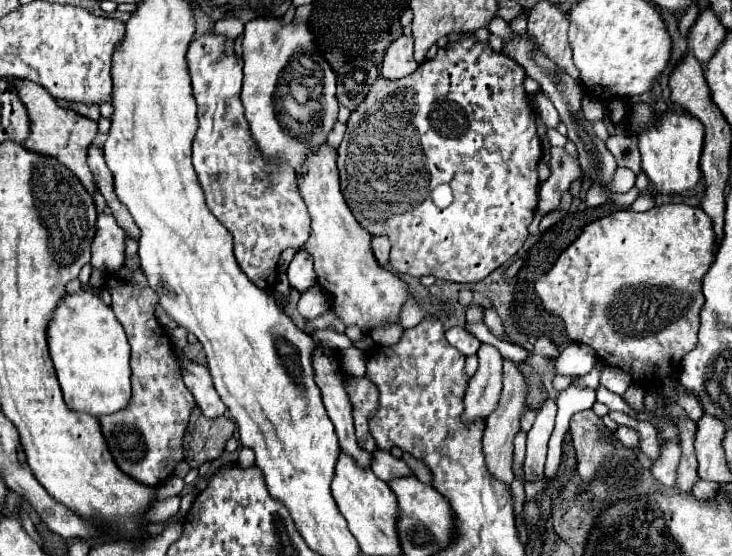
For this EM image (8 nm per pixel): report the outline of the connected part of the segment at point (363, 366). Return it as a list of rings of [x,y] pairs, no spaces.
[[[349,348],[341,354],[341,368],[345,374],[351,376],[365,376],[367,370],[367,358],[359,348]]]

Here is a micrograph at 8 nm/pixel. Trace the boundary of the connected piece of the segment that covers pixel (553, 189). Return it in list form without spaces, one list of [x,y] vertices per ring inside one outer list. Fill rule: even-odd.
[[[551,148],[551,176],[539,188],[539,212],[551,212],[557,208],[563,192],[575,178],[575,160],[567,156],[563,148]]]

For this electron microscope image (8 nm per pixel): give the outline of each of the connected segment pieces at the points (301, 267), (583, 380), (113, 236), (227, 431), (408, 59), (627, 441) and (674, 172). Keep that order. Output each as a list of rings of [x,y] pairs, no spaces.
[[[305,250],[295,252],[289,268],[287,268],[287,276],[289,276],[289,284],[299,290],[305,292],[307,288],[311,288],[315,284],[315,272],[313,272],[313,262],[311,262],[311,254],[307,254]]]
[[[601,364],[601,366],[595,366],[589,374],[575,378],[573,384],[575,384],[575,386],[587,386],[587,388],[593,388],[593,390],[595,390],[595,388],[599,386],[599,372],[601,372],[601,368],[603,368],[603,364]]]
[[[99,214],[97,234],[91,244],[91,266],[103,274],[115,274],[125,262],[125,238],[113,216]]]
[[[199,408],[191,412],[185,434],[185,460],[191,468],[199,468],[205,460],[215,460],[223,454],[225,442],[233,436],[235,422],[227,416],[207,418]]]
[[[401,36],[385,52],[381,76],[387,78],[387,80],[399,80],[399,78],[415,72],[417,66],[419,64],[413,58],[413,38]]]
[[[617,426],[617,434],[623,436],[623,446],[629,446],[629,448],[639,448],[639,436],[633,428],[627,428],[627,426]]]
[[[683,110],[663,114],[661,124],[649,128],[647,134],[639,134],[639,150],[641,150],[641,168],[649,176],[653,190],[657,194],[681,194],[697,186],[701,178],[699,158],[703,150],[703,126],[699,126],[697,118],[689,116]]]

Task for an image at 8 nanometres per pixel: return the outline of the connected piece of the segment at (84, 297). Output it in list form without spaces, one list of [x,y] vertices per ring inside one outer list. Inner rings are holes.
[[[91,288],[77,294],[65,294],[59,302],[47,330],[51,360],[63,390],[65,404],[73,412],[93,416],[115,414],[131,402],[131,364],[125,330],[113,310]]]

